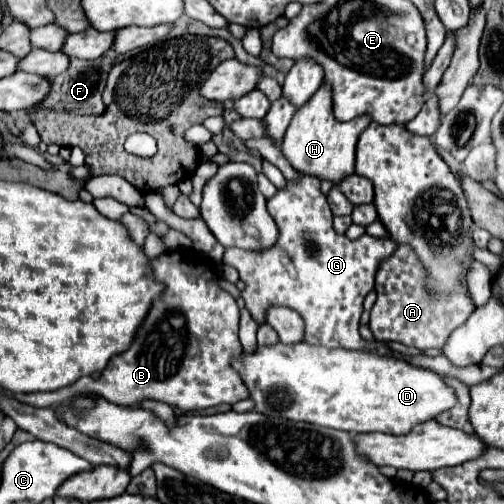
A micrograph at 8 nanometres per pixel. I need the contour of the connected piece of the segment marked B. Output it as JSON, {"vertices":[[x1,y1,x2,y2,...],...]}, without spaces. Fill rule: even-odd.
{"vertices":[[171,251,155,257,155,279,165,283,167,289,161,299,155,299,129,351,109,363,99,379,81,377,55,393,21,393,13,397,35,407,55,407,81,393,97,393,111,403,127,407,135,407,143,399,155,399,183,413,249,399,249,389,231,365,231,359,243,353,237,335,241,313,237,301,221,289,218,272,207,271,205,266,203,259,193,253]]}

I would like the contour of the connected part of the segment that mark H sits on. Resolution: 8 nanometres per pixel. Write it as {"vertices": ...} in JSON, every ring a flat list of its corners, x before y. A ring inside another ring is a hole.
{"vertices":[[321,85,313,99,309,99,293,117,293,121,287,127,287,133,283,137,283,153,293,165,293,169,317,175,319,179,331,179,333,183,339,183,345,175,351,175,355,169,355,145,359,135,367,129,371,123,371,117,365,113,353,121,339,121,333,115,333,89,329,85]]}

